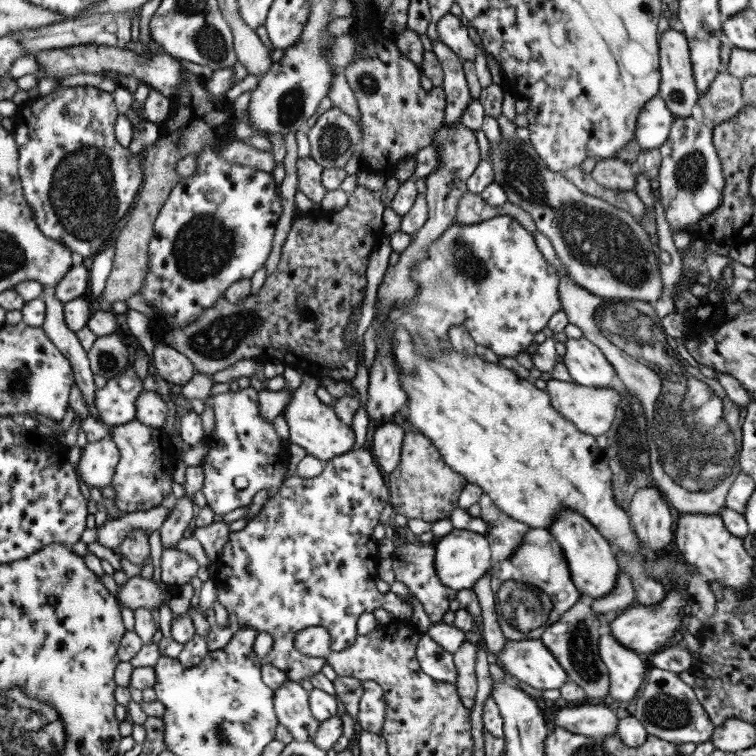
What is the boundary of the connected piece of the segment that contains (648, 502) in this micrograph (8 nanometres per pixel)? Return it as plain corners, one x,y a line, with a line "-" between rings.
655,486
639,488
629,502
627,514
637,540
655,554
674,538
669,508

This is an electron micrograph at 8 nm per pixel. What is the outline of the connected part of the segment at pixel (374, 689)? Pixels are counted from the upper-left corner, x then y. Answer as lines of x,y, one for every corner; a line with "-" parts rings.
362,681
362,693
358,700
356,722
365,732
381,734
383,719
386,716
386,706
383,702
384,692
373,681

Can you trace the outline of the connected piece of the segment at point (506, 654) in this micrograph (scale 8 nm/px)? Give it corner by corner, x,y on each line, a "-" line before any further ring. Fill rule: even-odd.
506,639
501,650
496,654
496,658
492,658
502,668
506,674
511,674
520,683
537,688
537,690
551,690
551,688
559,688
568,680
563,668
555,660
555,657
543,646
539,639
521,639
518,641

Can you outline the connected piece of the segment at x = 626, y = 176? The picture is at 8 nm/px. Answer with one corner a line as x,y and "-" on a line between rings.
620,159
598,160
590,171
591,178
601,186
611,190
630,190
635,186
636,169

